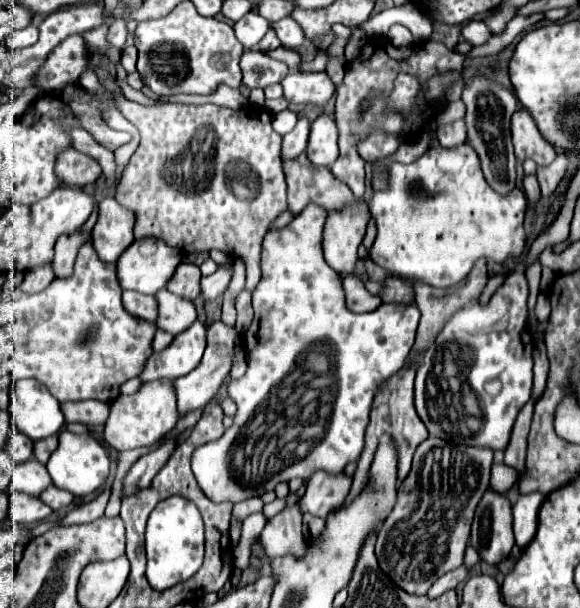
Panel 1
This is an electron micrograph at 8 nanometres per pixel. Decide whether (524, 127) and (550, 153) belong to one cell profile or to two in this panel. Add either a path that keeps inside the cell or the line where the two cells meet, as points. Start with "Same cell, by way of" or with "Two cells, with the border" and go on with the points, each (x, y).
Same cell, by way of (537, 141)

